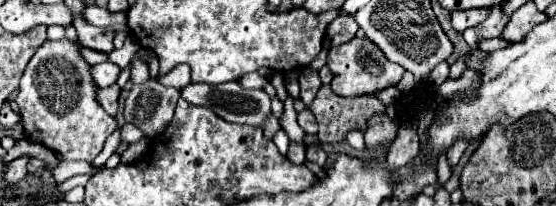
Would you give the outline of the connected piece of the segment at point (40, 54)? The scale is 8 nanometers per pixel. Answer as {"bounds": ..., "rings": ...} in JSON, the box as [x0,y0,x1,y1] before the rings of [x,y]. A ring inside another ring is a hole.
{"bounds":[17,39,117,163],"rings":[[[61,39],[49,41],[47,47],[37,49],[21,77],[17,103],[21,107],[25,139],[53,149],[65,161],[81,159],[91,163],[101,153],[105,139],[117,129],[117,123],[95,101],[97,85],[91,79],[91,67],[79,55],[79,43]]]}

